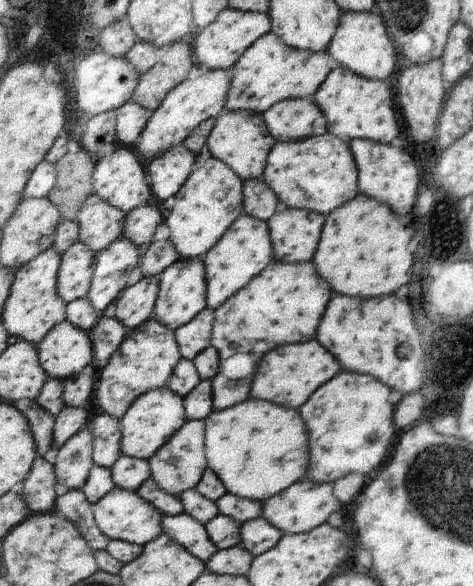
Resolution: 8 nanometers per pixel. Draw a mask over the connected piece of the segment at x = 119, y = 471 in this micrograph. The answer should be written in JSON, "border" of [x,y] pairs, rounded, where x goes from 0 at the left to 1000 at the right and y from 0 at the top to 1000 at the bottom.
{"border":[[[258,776],[235,800],[245,829],[273,838],[292,838],[321,816],[317,788]]]}

